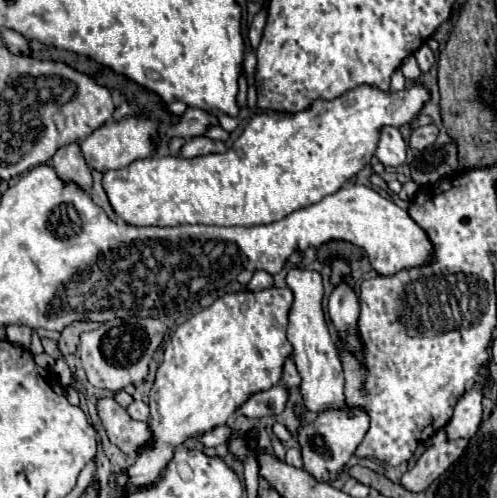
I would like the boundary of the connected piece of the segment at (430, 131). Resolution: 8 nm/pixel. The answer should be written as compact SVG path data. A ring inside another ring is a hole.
M429 124L429 126L419 126L419 128L413 128L411 132L411 140L409 140L409 146L415 148L415 150L422 151L431 146L437 138L437 126Z

